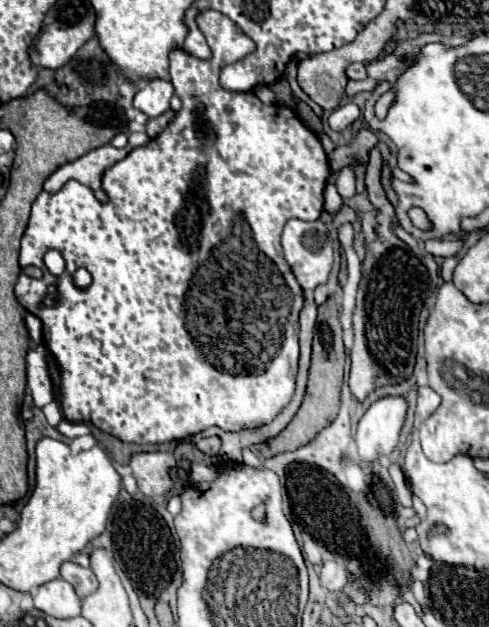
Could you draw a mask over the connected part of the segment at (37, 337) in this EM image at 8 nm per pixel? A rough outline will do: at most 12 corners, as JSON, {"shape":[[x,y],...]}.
{"shape":[[27,312],[25,324],[31,338],[30,347],[42,342],[42,324]]}

